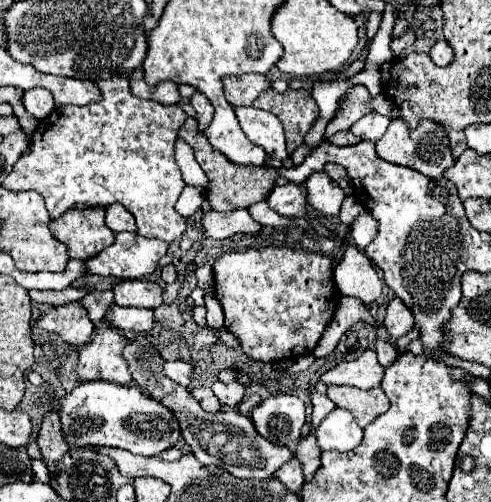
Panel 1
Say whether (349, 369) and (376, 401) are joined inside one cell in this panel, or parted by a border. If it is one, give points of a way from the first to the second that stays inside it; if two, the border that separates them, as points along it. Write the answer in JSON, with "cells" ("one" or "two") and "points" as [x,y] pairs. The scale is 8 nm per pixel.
{"cells":"two","points":[[328,386],[348,385],[349,387],[360,388],[360,390],[371,390],[372,388],[381,387]]}

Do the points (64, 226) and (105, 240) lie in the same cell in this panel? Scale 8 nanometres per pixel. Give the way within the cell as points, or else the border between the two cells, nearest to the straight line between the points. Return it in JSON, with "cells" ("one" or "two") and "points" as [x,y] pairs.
{"cells":"one","points":[[86,236]]}

